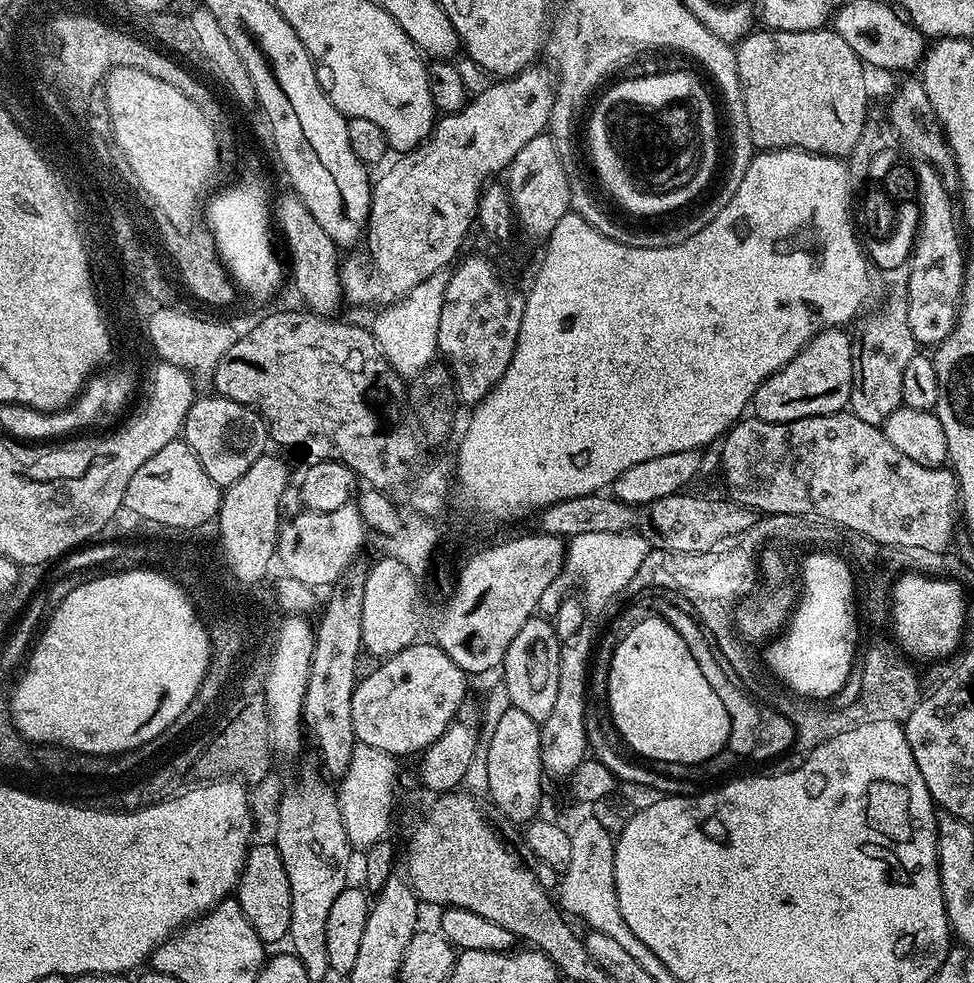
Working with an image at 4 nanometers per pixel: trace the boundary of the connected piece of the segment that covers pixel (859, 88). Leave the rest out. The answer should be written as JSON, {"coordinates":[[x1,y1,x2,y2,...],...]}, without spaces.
{"coordinates":[[827,27,809,32,774,32,771,30,756,30,744,37,735,45,736,69,740,78,740,84,744,88,744,101,746,102,746,118,750,122,750,138,753,149,775,150,777,148,803,148,806,152,814,152,820,155,834,156,837,158,849,157,854,146,861,138,862,130,865,128,870,111,868,105,868,80,864,77,866,65,858,58,850,46,846,46,846,38,842,38,834,30]]}

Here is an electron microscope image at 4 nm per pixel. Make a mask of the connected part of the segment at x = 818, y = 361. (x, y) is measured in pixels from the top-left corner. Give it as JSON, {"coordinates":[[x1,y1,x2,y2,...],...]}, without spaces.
{"coordinates":[[843,327,826,328,782,370,778,370,766,382,758,386,752,395,750,408,755,419,785,424,798,418,825,416,845,411,849,407,854,373,854,340,847,336]]}

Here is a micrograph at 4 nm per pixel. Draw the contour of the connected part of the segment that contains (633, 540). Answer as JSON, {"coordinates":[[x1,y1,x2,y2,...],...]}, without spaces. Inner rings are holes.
{"coordinates":[[608,532,578,534,569,539,565,549,565,573,580,581,581,597,589,615,603,615,606,604,619,596,635,571,651,552,649,541,638,532]]}

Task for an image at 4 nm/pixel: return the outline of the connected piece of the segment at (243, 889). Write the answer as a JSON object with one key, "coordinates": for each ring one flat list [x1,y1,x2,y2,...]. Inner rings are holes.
{"coordinates":[[256,842,249,847,234,898,242,906,246,918,250,918,250,926,254,926,265,945,272,946,287,937,290,926,290,878,286,878,286,866,282,866,282,858,275,843]]}

